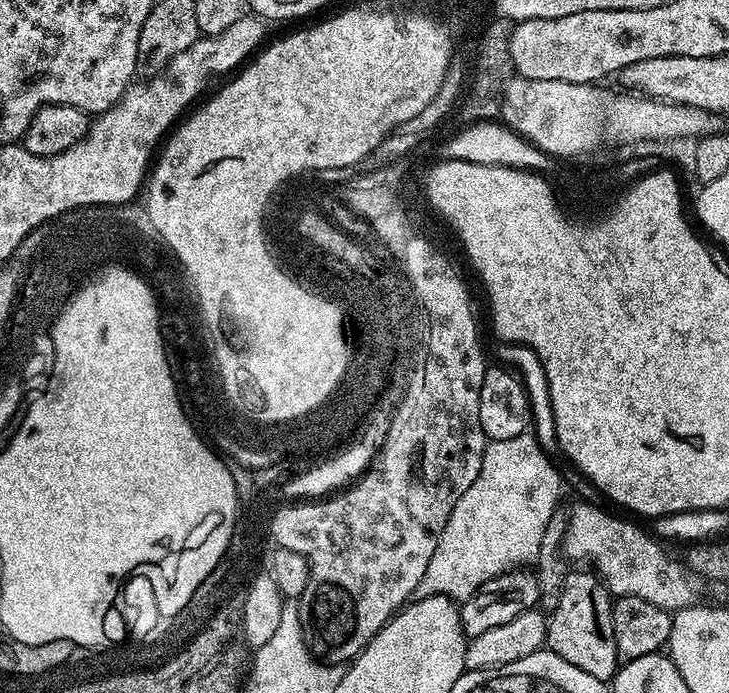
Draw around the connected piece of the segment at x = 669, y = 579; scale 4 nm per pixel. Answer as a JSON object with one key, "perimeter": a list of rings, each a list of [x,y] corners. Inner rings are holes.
{"perimeter":[[[578,504],[567,517],[568,528],[564,532],[561,551],[572,562],[584,562],[594,559],[593,569],[607,585],[609,593],[616,598],[634,596],[645,598],[659,608],[677,612],[684,608],[695,607],[699,603],[701,581],[683,561],[672,558],[653,535],[645,532],[634,523],[614,516],[604,509],[592,504]]]}

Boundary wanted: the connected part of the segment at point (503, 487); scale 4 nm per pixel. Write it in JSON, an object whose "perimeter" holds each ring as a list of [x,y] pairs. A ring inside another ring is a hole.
{"perimeter":[[[526,431],[518,438],[493,440],[485,447],[482,470],[478,470],[474,486],[458,498],[446,526],[440,531],[434,558],[430,558],[430,566],[426,566],[426,574],[420,582],[420,596],[447,596],[450,600],[463,602],[495,576],[535,561],[542,538],[558,512],[556,503],[560,500],[560,476],[532,435],[531,431]]]}

